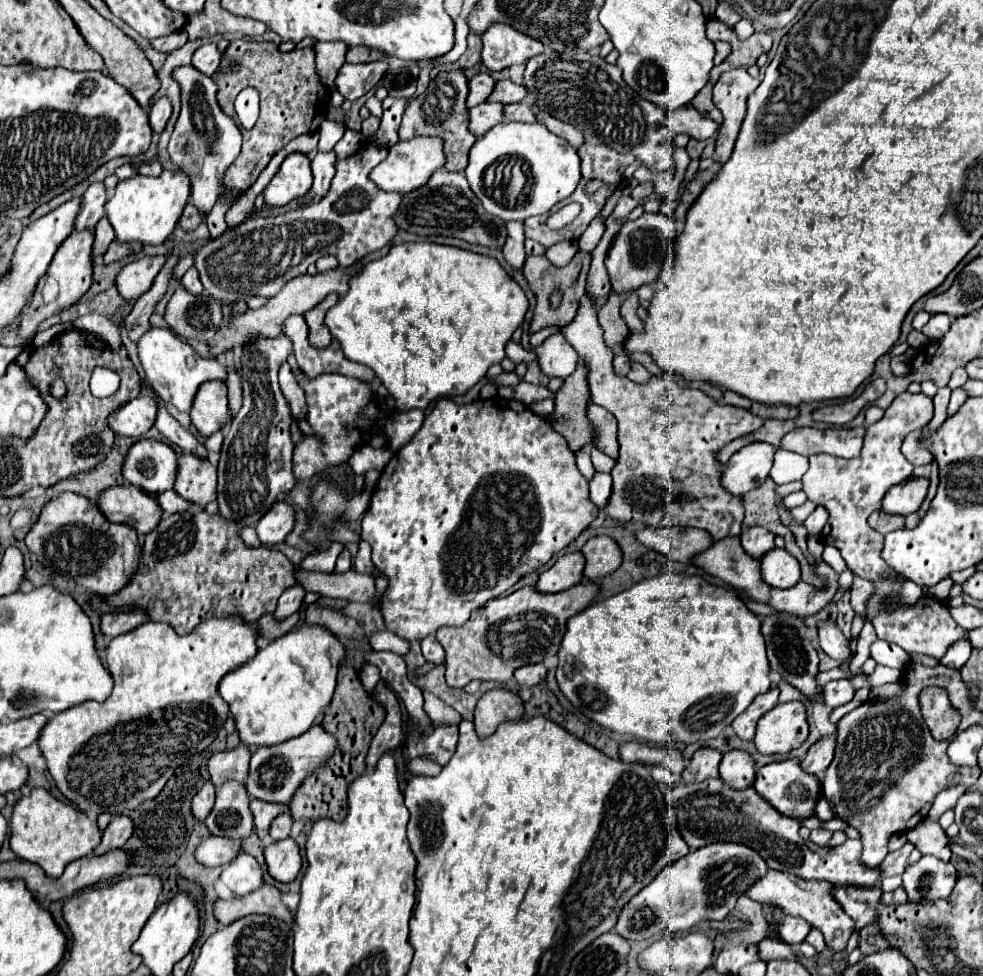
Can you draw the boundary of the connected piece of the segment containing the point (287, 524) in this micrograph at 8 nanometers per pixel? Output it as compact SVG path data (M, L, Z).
M275 502L275 506L259 520L257 534L265 546L285 542L287 534L293 530L295 510L287 502Z

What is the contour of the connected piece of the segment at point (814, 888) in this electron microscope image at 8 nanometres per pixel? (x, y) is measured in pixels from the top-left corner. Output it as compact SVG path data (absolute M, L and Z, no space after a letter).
M769 870L763 878L759 878L759 882L755 882L755 886L751 886L747 890L747 896L759 904L769 904L769 906L779 906L785 914L789 916L801 916L805 918L813 928L817 928L825 942L827 948L831 952L843 952L845 944L851 936L851 932L855 930L855 922L851 916L847 916L843 912L843 908L835 902L835 898L831 896L831 884L829 882L807 882L803 878L797 878L795 874L787 874L787 872L777 872L777 870Z

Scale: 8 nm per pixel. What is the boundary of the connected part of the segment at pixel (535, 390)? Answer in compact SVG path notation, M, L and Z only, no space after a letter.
M519 382L517 386L513 386L513 398L527 406L531 402L539 402L549 396L551 396L551 392L545 386L535 386L535 384L527 384L527 382Z

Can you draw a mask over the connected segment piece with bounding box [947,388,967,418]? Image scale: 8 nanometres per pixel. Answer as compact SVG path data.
M963 388L953 390L953 394L951 394L951 402L949 402L949 406L947 406L947 418L949 418L951 414L955 414L955 412L957 412L957 408L963 404L963 400L967 400L965 390L963 390Z

